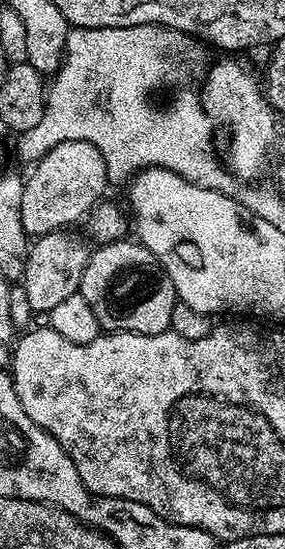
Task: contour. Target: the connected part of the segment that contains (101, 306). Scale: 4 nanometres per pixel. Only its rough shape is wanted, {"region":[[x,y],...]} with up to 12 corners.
{"region":[[133,239],[97,245],[79,292],[102,330],[166,332],[179,303]]}

